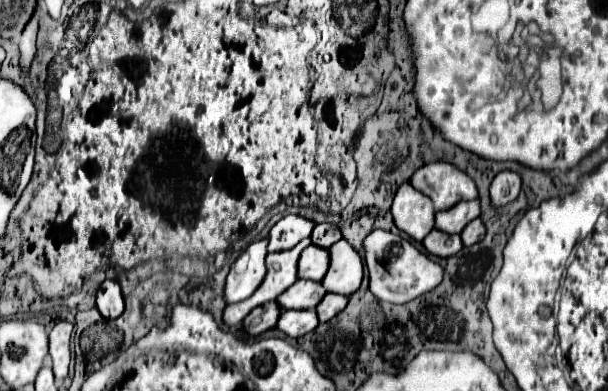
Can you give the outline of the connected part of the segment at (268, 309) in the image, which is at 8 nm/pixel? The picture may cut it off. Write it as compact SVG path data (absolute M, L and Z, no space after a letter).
M276 301L264 303L262 307L256 307L254 311L250 311L246 315L246 319L242 321L242 333L256 337L256 335L272 329L278 321L278 315L280 315L280 309L278 309Z

